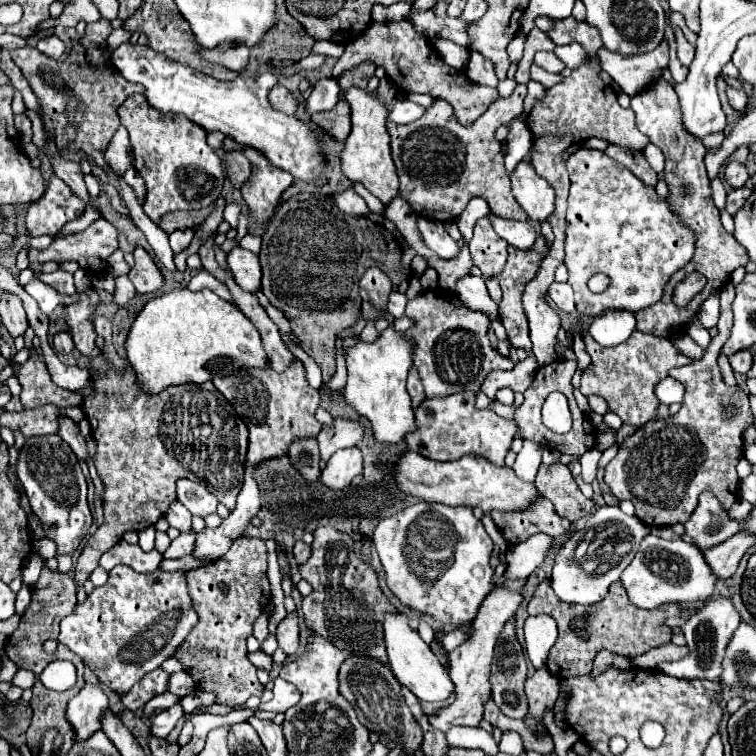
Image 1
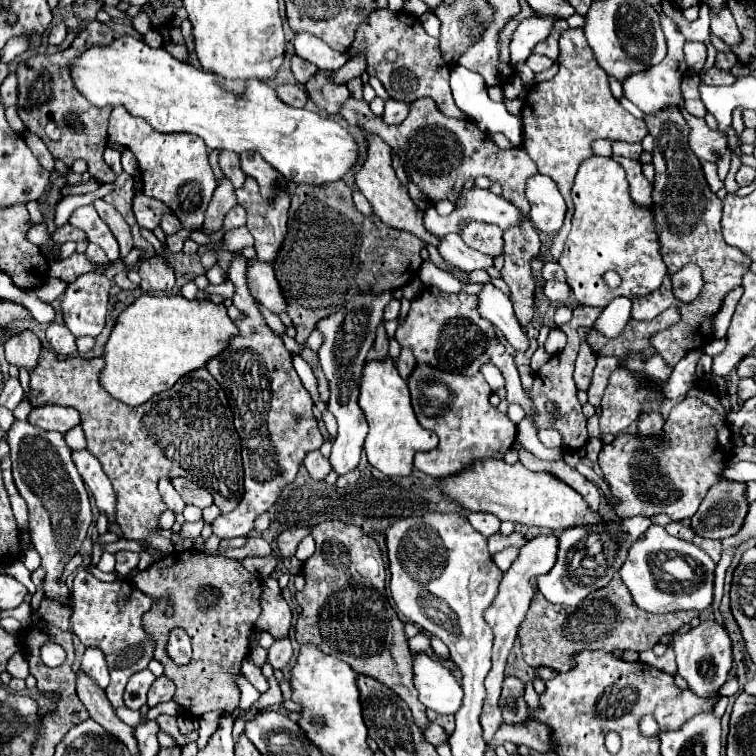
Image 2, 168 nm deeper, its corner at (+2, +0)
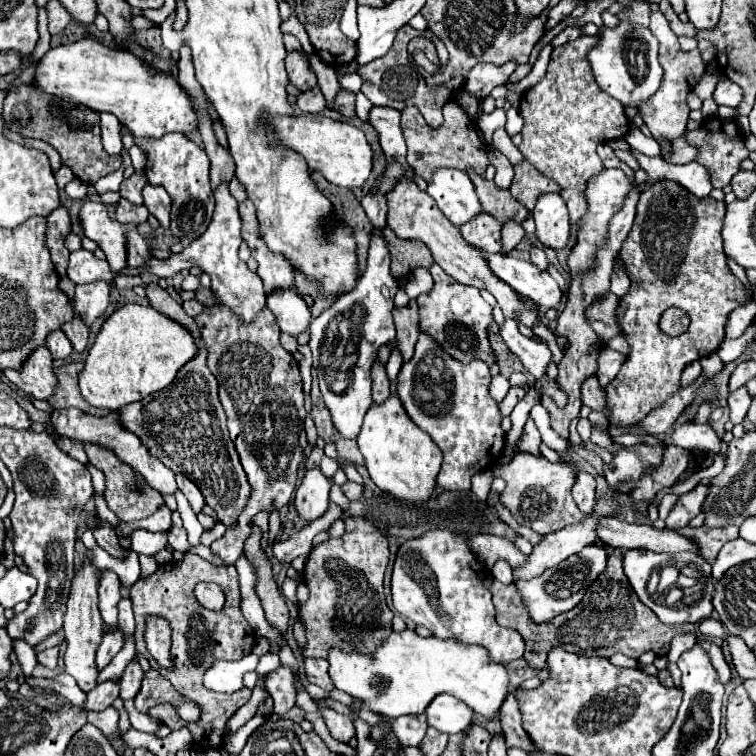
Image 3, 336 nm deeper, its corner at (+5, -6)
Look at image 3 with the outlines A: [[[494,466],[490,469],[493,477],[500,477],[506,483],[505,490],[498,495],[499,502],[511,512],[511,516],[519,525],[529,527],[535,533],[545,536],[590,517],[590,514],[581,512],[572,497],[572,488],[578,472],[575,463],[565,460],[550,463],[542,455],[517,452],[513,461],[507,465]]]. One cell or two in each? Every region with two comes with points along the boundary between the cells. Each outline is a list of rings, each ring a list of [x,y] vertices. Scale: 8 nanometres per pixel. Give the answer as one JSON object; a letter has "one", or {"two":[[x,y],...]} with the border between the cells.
{"A":"one"}

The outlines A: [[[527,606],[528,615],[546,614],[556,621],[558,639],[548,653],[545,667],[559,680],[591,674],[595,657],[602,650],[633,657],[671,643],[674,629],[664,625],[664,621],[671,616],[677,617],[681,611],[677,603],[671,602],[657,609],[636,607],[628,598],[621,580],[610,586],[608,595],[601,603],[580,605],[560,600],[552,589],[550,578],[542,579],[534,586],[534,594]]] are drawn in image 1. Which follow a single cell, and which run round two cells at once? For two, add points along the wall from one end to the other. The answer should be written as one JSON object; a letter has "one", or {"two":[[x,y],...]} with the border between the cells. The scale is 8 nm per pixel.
{"A":"one"}

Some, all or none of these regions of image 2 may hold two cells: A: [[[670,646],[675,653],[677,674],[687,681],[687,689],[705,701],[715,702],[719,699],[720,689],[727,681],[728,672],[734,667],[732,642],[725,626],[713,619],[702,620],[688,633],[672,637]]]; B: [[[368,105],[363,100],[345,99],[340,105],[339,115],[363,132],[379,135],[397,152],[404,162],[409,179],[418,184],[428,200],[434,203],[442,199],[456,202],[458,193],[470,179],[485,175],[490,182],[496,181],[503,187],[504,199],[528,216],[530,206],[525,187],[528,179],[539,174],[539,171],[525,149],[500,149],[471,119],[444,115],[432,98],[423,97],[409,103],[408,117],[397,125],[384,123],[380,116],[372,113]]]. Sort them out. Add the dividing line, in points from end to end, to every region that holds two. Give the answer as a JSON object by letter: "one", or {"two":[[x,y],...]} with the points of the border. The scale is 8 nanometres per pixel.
{"A":"one","B":"one"}

